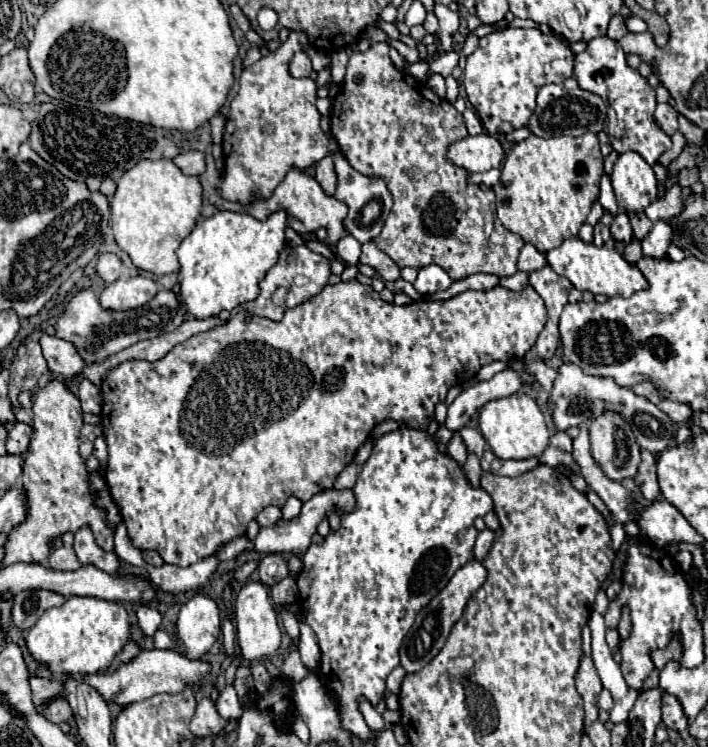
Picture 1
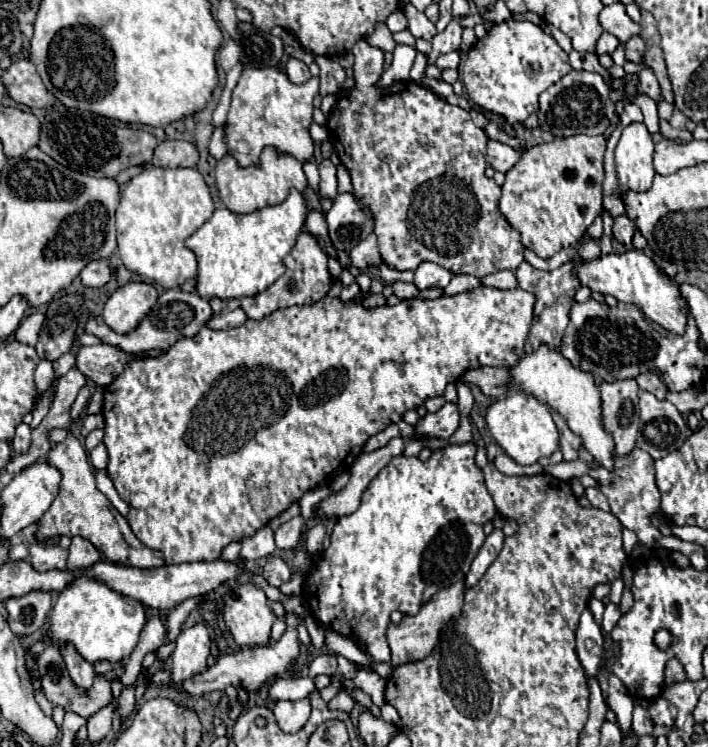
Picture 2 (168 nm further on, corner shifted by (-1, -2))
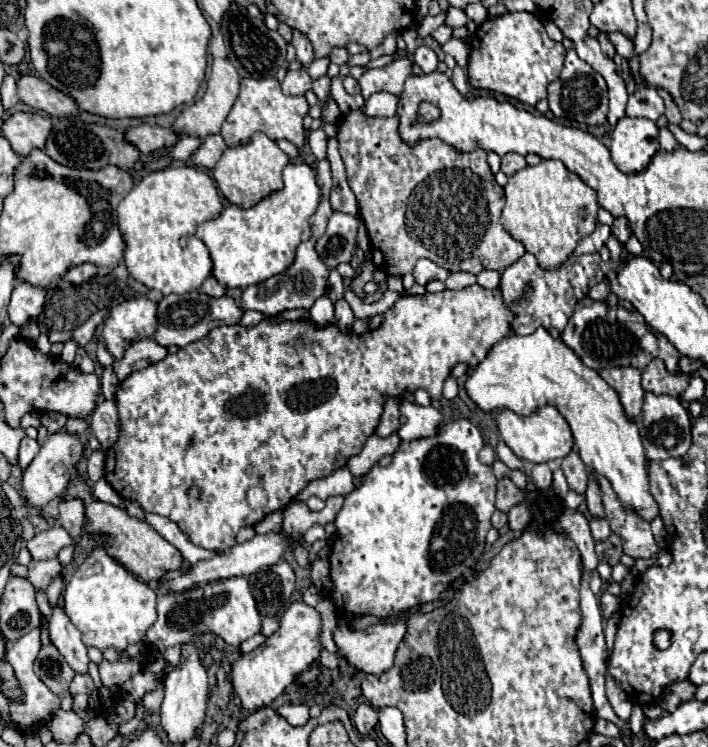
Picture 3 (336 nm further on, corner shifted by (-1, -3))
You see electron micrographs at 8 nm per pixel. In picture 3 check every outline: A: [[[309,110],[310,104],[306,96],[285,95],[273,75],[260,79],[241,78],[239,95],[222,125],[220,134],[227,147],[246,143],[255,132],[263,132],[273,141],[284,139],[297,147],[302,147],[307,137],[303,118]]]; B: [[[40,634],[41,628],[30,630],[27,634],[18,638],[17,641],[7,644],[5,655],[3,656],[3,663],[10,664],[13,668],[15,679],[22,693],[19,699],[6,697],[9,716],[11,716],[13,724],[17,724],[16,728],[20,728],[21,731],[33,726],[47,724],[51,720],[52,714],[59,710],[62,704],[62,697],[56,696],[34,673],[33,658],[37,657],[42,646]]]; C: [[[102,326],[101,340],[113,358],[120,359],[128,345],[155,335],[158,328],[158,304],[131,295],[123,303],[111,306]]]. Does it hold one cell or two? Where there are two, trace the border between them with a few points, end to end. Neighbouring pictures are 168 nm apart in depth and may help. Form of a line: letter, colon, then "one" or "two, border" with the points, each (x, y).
A: one
B: one
C: one

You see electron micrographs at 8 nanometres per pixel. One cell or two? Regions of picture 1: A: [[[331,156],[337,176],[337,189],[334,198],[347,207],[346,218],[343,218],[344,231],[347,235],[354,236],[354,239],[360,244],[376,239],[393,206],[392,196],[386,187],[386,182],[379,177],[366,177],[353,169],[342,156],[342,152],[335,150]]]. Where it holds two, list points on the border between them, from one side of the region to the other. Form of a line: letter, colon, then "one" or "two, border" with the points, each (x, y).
A: one

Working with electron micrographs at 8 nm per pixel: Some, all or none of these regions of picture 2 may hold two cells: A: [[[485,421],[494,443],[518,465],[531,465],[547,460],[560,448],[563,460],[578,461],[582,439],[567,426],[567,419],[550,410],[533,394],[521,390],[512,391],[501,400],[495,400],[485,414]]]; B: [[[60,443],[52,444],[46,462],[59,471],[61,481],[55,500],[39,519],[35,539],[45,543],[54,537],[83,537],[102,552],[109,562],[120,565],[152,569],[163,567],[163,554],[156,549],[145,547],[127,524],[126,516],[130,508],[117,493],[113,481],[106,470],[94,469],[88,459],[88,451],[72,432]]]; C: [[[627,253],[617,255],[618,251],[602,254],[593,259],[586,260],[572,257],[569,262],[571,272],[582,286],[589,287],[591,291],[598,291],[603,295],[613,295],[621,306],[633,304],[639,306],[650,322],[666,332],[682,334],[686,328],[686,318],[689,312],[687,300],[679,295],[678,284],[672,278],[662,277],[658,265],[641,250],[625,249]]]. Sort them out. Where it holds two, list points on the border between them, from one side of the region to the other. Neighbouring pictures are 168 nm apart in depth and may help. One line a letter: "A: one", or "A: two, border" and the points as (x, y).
A: two, border (550, 410), (552, 421), (558, 433), (559, 447)
B: two, border (94, 469), (92, 474), (96, 488), (125, 517)
C: one

